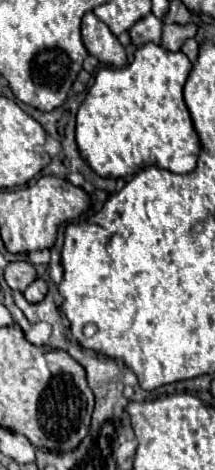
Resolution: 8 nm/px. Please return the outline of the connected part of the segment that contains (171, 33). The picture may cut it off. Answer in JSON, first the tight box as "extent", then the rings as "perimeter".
{"extent":[162,23,198,51],"perimeter":[[[188,23],[188,25],[164,25],[164,35],[162,35],[162,45],[168,49],[168,51],[180,51],[182,43],[186,39],[192,39],[196,37],[196,31],[198,31],[198,25],[196,23]]]}

